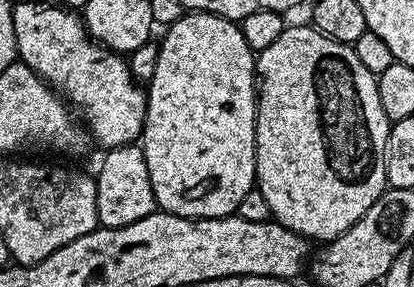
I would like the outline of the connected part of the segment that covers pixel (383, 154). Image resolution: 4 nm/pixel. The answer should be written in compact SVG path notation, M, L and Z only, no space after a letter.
M308 23L305 25L289 24L282 31L282 35L278 35L278 40L270 43L270 47L266 47L256 57L256 72L258 74L258 96L256 98L255 188L260 189L262 195L266 195L266 203L270 203L272 217L282 227L294 231L299 237L311 239L313 242L315 242L314 240L320 241L316 243L330 242L338 235L345 233L350 227L354 227L354 223L358 223L358 219L362 219L362 215L366 215L366 211L370 211L370 207L374 207L374 203L384 193L384 190L389 188L386 163L388 162L390 122L382 111L382 103L378 103L377 74L366 71L366 67L362 67L353 46L343 45L322 35Z

